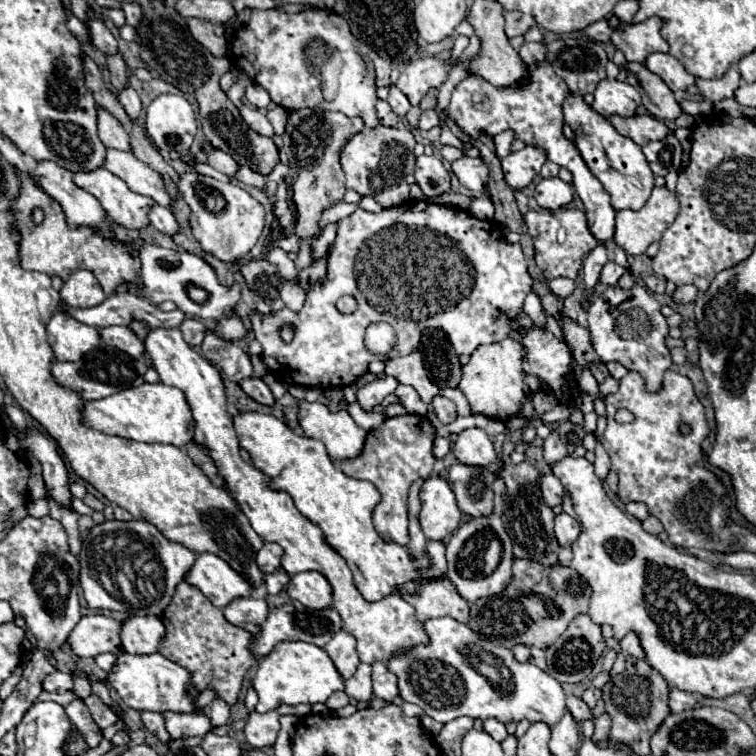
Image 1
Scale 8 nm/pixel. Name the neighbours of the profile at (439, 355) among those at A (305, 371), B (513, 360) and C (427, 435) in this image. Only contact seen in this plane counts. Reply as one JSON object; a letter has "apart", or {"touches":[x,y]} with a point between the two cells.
{"A":{"touches":[445,335]},"B":{"touches":[461,376]},"C":"apart"}

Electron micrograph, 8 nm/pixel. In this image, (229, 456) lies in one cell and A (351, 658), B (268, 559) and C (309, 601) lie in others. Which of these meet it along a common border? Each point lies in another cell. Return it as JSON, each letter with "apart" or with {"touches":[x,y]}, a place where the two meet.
{"A":{"touches":[356,642]},"B":{"touches":[281,547]},"C":{"touches":[324,578]}}

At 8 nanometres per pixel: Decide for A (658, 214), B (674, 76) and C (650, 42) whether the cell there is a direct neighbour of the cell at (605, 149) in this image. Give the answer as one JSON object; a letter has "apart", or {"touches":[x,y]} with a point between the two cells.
{"A":{"touches":[640,207]},"B":"apart","C":"apart"}

